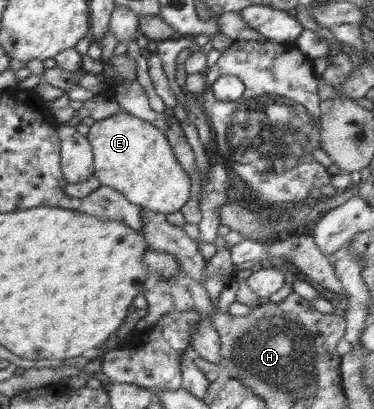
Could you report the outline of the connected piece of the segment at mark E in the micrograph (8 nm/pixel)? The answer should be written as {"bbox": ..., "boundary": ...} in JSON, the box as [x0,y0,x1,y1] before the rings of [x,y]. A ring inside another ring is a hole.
{"bbox":[86,110,191,215],"boundary":[[[119,110],[108,118],[96,121],[90,126],[86,137],[91,143],[94,155],[94,176],[100,180],[102,186],[109,186],[121,192],[132,204],[165,215],[179,211],[190,200],[191,178],[189,174],[186,174],[183,166],[177,162],[175,152],[165,132],[149,121]]]}

